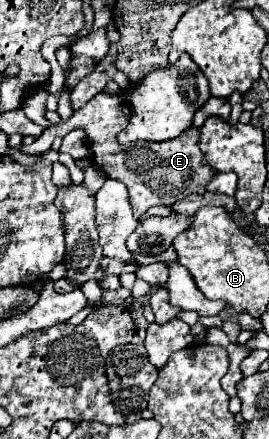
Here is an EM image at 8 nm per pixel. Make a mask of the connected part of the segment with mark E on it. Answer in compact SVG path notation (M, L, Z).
M99 93L83 109L77 109L69 121L63 121L45 129L43 135L35 139L31 145L21 145L21 151L27 155L41 155L51 149L51 141L55 137L65 137L69 131L73 131L73 127L85 129L93 163L99 169L103 169L107 177L125 183L129 191L129 203L137 219L141 219L141 215L153 205L171 207L175 201L181 201L193 193L203 195L215 171L207 165L205 155L199 149L199 131L191 127L181 137L165 143L141 143L141 147L133 147L133 145L123 147L113 139L117 137L117 133L121 133L127 127L129 117L131 117L129 103L123 103L121 99L107 93Z

